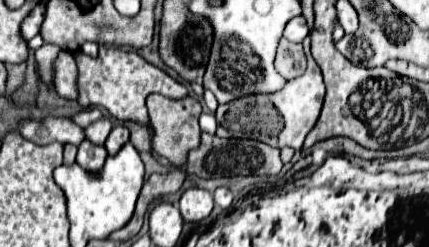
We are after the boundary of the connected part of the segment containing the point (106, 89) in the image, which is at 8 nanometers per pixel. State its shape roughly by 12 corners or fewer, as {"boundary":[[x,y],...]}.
{"boundary":[[134,50],[78,52],[78,103],[152,132],[144,104],[186,86]]}

